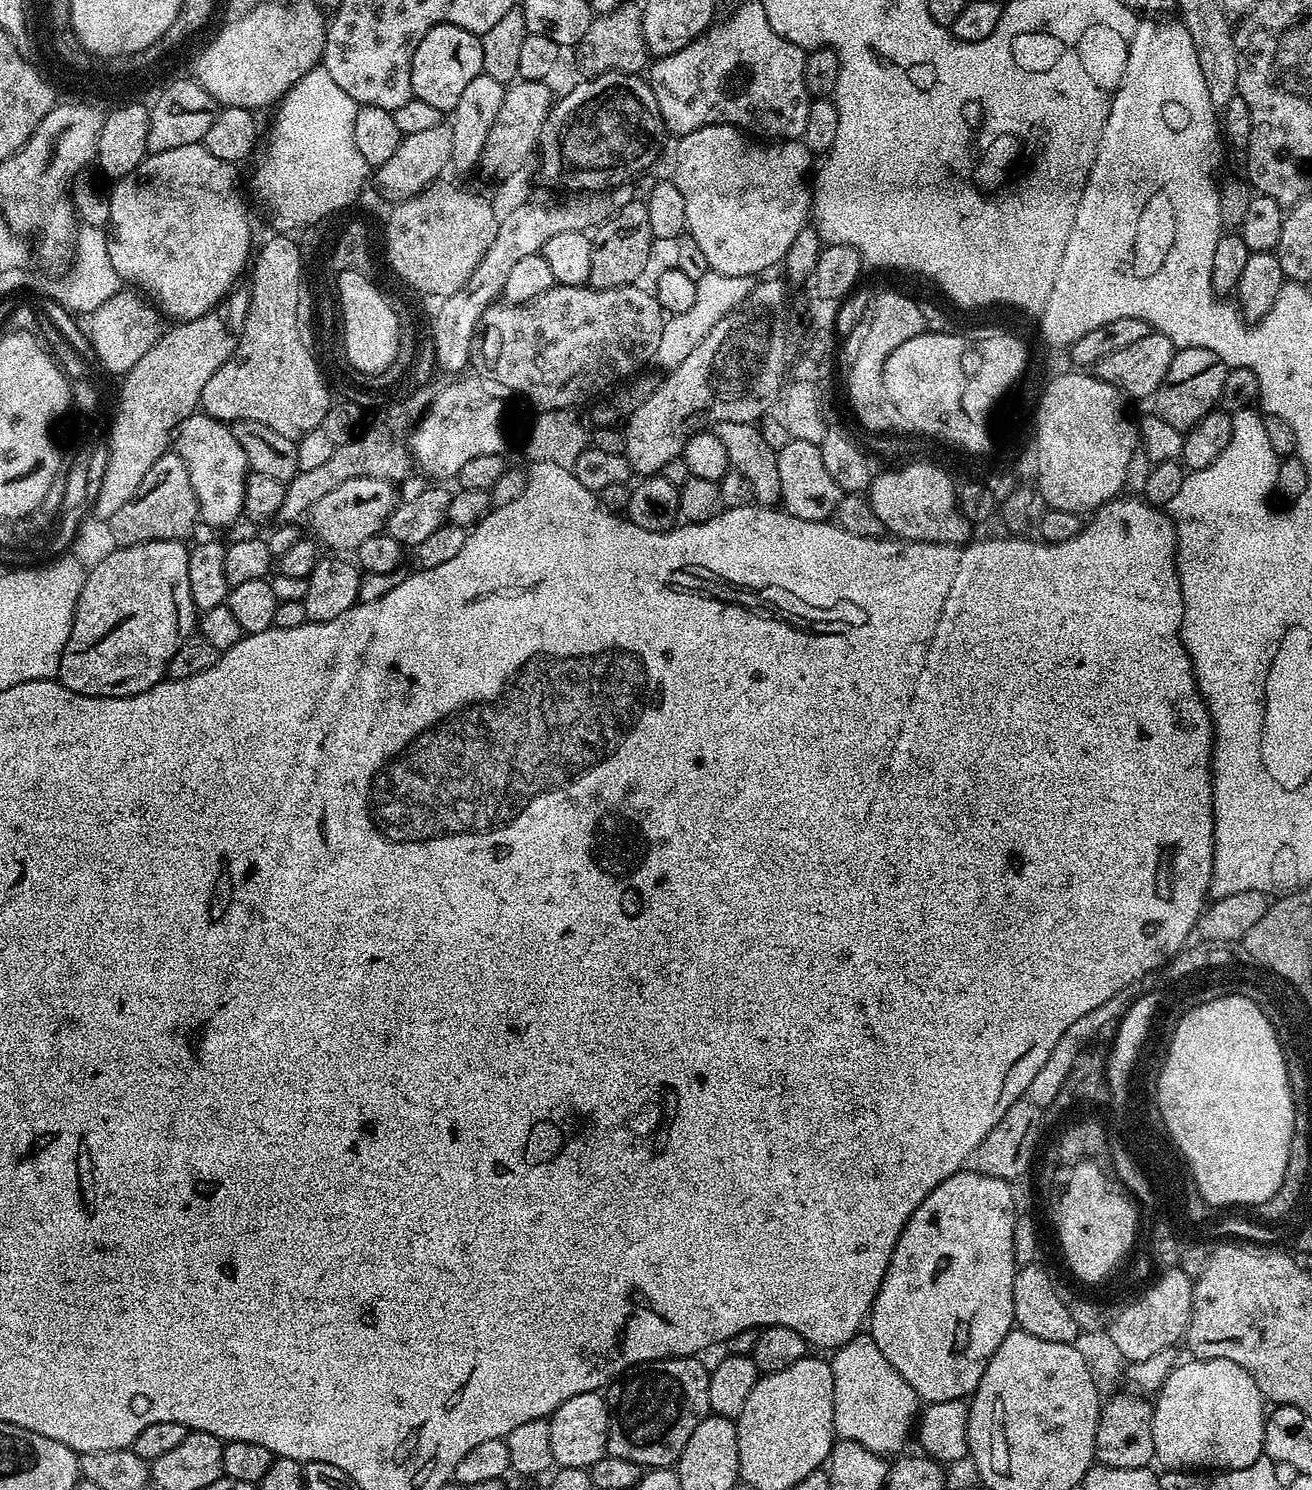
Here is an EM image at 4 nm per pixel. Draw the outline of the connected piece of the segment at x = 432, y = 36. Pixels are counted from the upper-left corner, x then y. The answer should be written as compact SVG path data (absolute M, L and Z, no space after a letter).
M453 24L434 26L422 38L412 59L412 93L415 99L436 106L443 114L451 113L466 86L484 72L486 44L477 33Z

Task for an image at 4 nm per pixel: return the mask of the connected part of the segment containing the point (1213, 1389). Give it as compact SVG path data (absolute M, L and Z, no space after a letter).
M1188 1358L1185 1364L1177 1363L1173 1367L1155 1396L1156 1400L1152 1404L1152 1433L1157 1465L1165 1464L1163 1467L1168 1470L1245 1468L1263 1453L1266 1401L1252 1375L1242 1370L1238 1362L1230 1362L1226 1358Z

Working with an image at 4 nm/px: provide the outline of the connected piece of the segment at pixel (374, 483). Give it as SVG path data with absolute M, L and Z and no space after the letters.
M370 477L354 478L353 481L342 482L342 486L334 486L334 490L330 490L322 502L315 504L310 513L319 543L323 547L325 544L328 548L354 550L362 546L366 538L381 535L398 503L398 495L392 488L395 488L393 481Z

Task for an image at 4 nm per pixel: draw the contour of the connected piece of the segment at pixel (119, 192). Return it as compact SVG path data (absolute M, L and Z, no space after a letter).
M203 143L191 144L190 146L178 146L178 150L162 150L145 156L143 162L138 165L130 174L126 174L121 180L111 185L112 192L108 196L110 216L106 227L108 238L108 253L114 270L120 275L121 281L133 289L139 290L149 301L154 302L165 317L173 316L171 319L176 322L185 320L197 320L202 314L215 308L225 296L233 291L236 279L240 271L249 263L248 247L252 244L252 228L248 225L248 212L244 209L244 200L236 189L236 171L233 165L228 164L222 158L214 158L210 150L205 148Z

